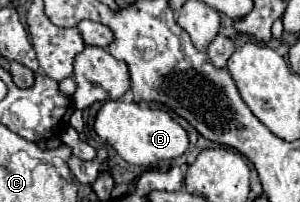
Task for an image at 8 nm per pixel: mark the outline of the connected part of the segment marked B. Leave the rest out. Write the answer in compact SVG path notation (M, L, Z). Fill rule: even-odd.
M108 100L96 114L94 132L108 142L128 164L136 166L150 166L158 160L172 160L186 152L188 148L188 134L186 130L176 124L166 112L152 110L148 106L140 106L134 102L122 100Z

